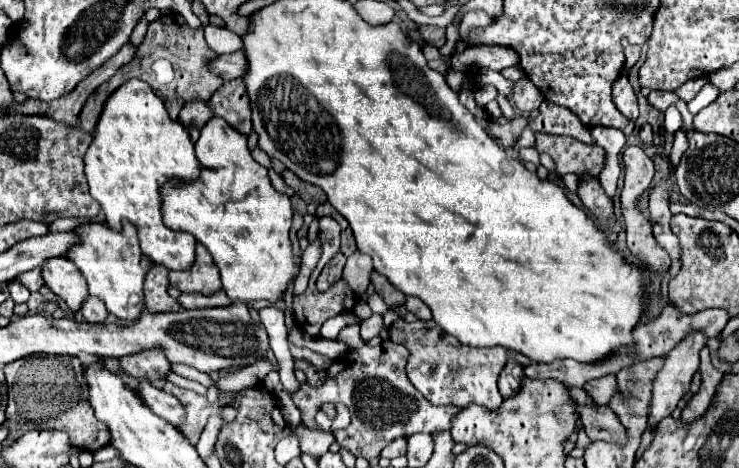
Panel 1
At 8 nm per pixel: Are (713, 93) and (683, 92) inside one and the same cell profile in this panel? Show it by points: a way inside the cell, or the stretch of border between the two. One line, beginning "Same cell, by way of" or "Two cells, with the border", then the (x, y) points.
Two cells, with the border (687, 103), (691, 102), (698, 95), (698, 92), (700, 92), (700, 90), (708, 83)

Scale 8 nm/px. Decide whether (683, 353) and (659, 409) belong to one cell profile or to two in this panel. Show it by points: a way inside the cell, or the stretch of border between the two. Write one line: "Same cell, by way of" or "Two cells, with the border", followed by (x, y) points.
Same cell, by way of (666, 382)

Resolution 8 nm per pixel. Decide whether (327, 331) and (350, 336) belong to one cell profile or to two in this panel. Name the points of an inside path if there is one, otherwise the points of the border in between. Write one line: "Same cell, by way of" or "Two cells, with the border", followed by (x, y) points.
Two cells, with the border (336, 339), (336, 336), (338, 336), (338, 334), (344, 328), (359, 323)

